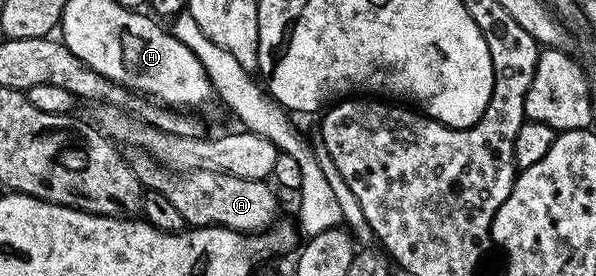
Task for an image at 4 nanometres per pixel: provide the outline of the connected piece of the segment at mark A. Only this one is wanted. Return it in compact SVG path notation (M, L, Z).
M143 152L131 155L130 161L143 186L162 192L162 196L166 196L166 200L172 201L174 208L182 212L189 227L225 226L252 236L255 230L269 230L278 221L279 214L276 213L280 210L280 202L276 199L277 191L271 181L263 178L239 178L221 170L201 168L192 168L189 174L171 174L167 165Z

